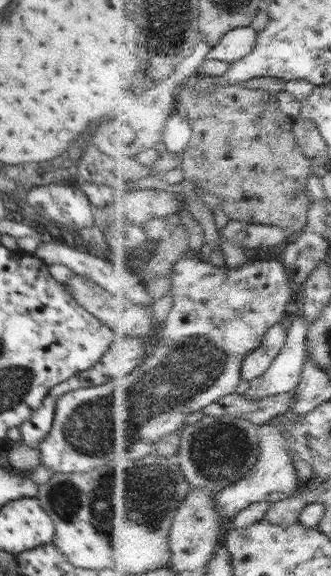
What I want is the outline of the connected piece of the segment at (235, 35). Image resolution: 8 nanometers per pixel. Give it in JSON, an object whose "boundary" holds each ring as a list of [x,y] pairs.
{"boundary":[[[246,26],[232,30],[222,40],[221,45],[211,49],[210,58],[218,58],[218,60],[228,60],[230,63],[243,59],[252,54],[259,42],[259,33],[255,27]]]}

